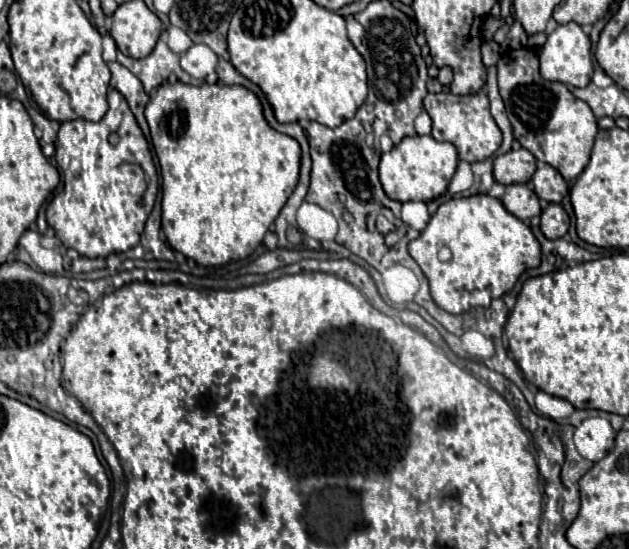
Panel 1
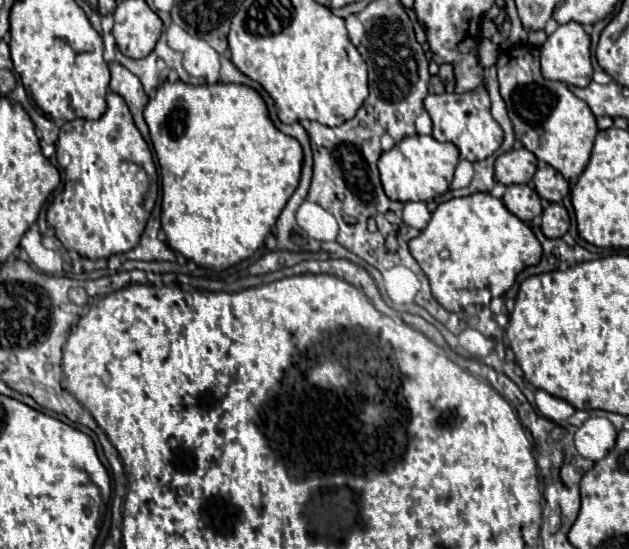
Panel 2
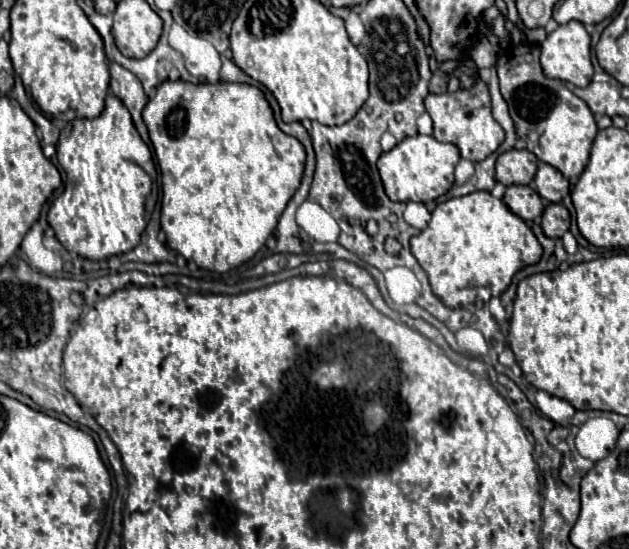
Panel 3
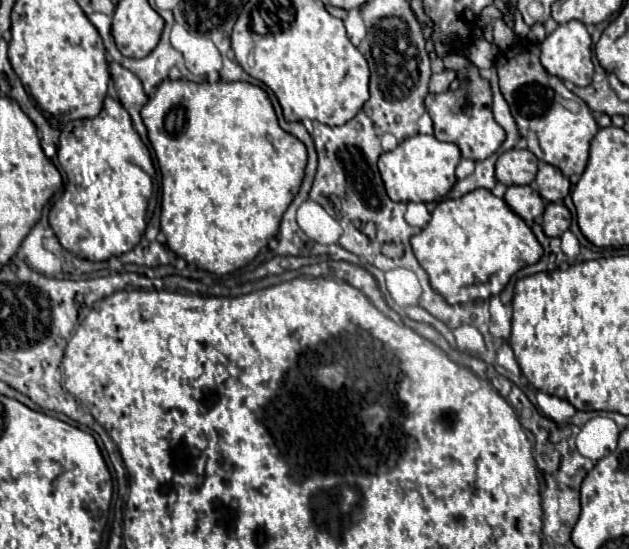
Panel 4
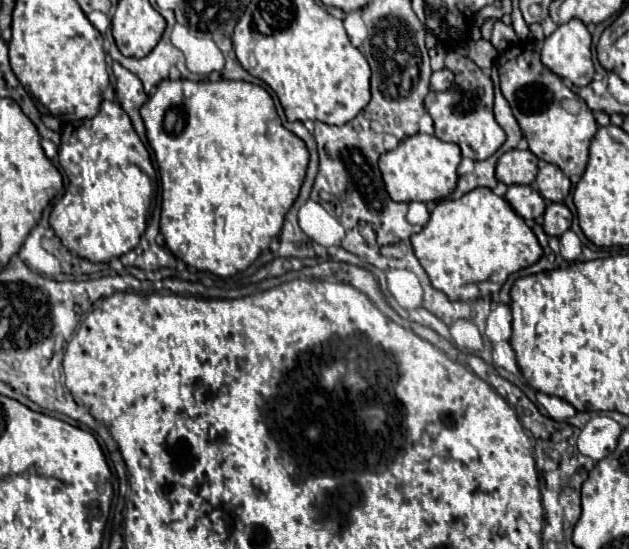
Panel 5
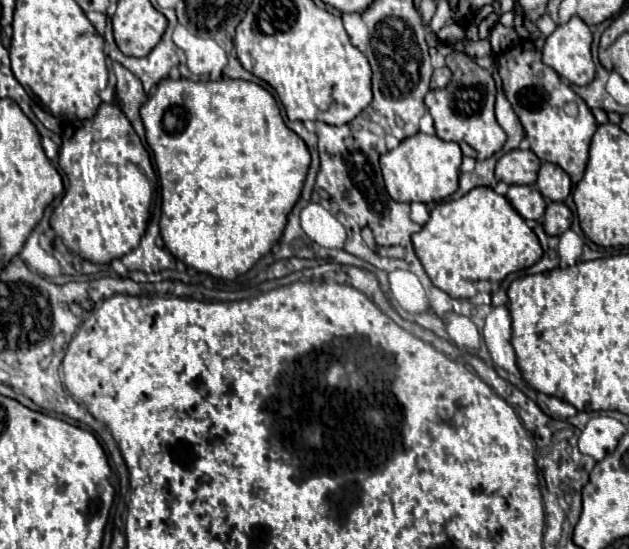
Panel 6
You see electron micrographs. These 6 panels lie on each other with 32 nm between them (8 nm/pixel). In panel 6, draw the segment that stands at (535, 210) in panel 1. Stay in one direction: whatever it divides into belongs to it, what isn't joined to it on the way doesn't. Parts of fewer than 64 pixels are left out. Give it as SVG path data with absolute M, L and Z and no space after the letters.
M510 186L506 198L526 220L538 220L546 210L546 200L534 186Z

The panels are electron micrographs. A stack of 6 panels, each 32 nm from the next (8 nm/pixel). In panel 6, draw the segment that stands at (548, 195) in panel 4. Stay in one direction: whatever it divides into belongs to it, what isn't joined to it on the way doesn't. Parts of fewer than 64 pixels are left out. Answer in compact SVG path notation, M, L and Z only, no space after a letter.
M542 162L542 164L540 164L540 172L538 172L536 186L538 186L540 194L542 194L546 200L562 202L562 200L566 200L566 196L570 194L572 182L570 182L568 174L566 174L560 166L550 164L550 162Z

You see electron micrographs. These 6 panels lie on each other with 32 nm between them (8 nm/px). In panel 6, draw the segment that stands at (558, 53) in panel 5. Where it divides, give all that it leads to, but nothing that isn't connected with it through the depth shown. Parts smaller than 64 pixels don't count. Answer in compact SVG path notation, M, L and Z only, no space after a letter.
M580 18L558 26L544 42L542 60L558 76L566 78L570 84L586 86L594 80L594 62L590 54L592 34Z

